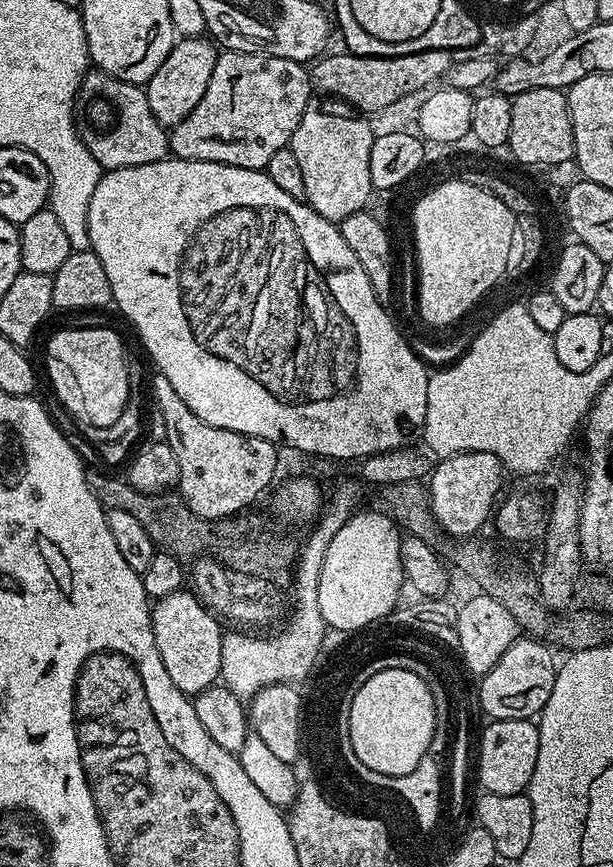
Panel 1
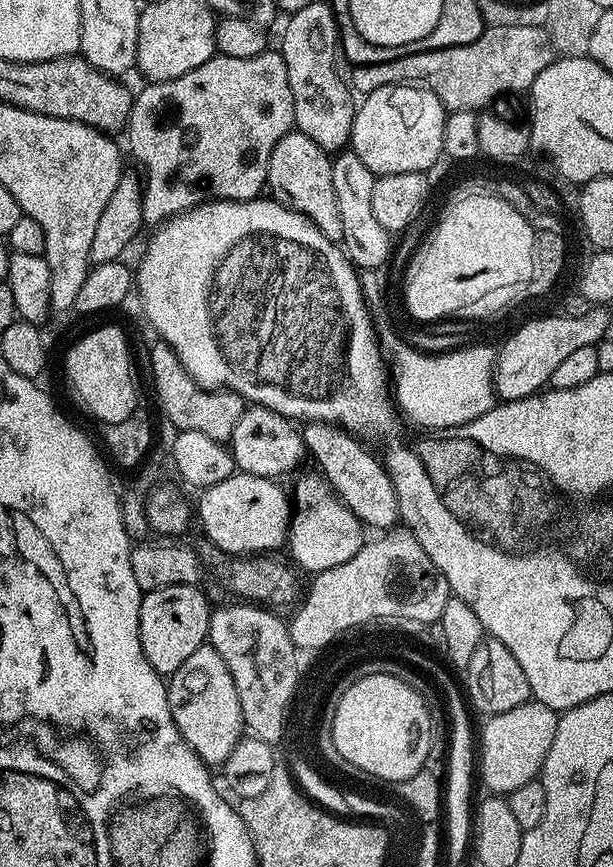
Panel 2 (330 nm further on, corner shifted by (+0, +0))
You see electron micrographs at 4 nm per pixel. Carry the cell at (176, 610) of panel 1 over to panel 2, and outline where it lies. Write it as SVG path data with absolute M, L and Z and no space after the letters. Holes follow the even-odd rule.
M205 642L172 673L167 681L170 714L182 734L182 738L198 754L198 758L209 766L223 765L230 750L245 735L242 718L242 702L238 702L238 690L234 690L234 678L222 662L222 654Z

